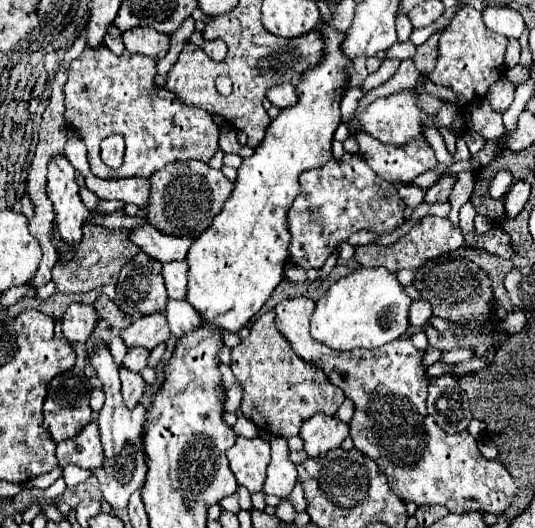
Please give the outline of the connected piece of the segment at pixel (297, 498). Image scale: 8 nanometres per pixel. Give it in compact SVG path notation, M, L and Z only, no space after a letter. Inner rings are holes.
M301 483L295 485L293 493L289 495L289 501L293 503L295 511L305 511L305 497L303 497L303 487L301 487Z

